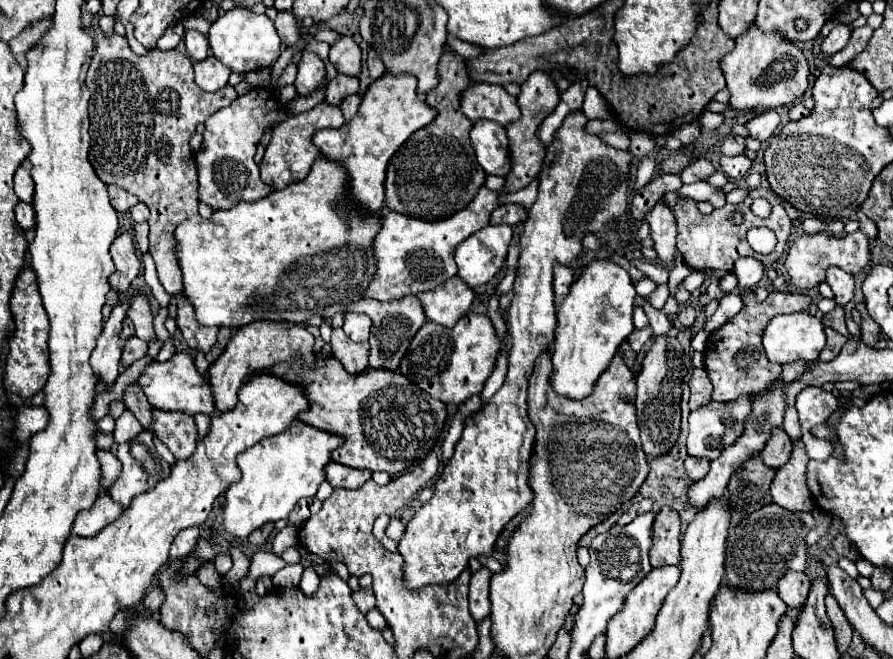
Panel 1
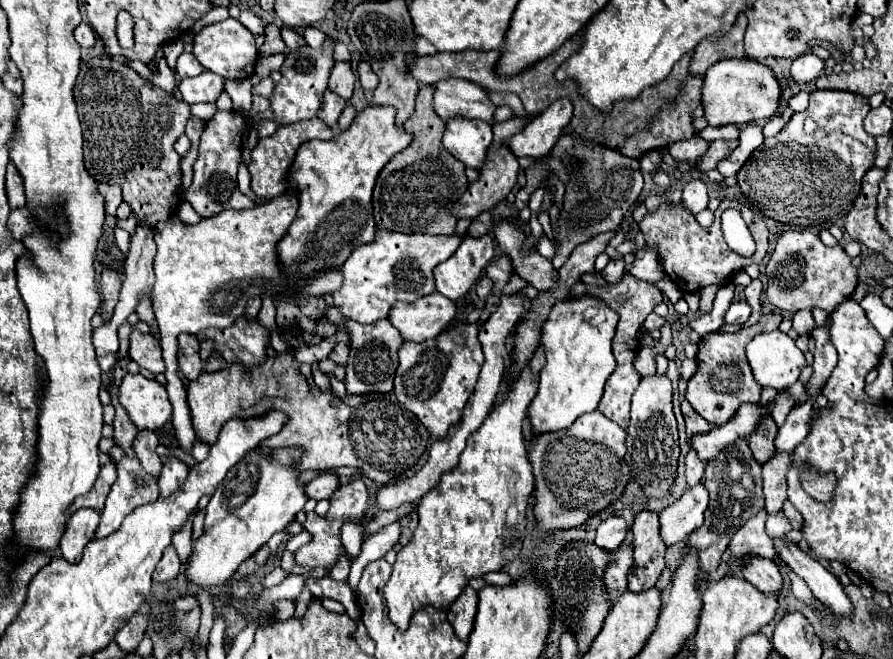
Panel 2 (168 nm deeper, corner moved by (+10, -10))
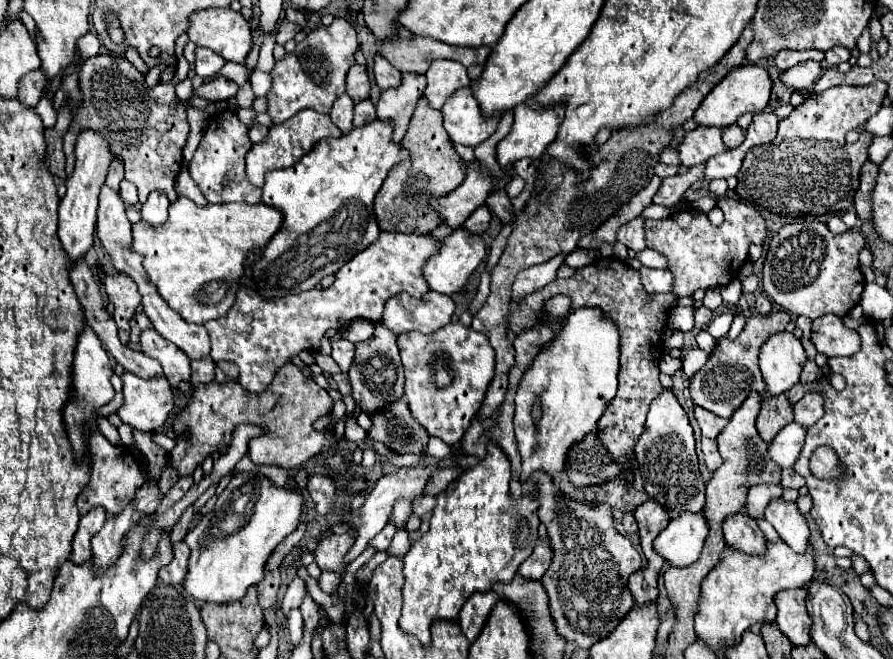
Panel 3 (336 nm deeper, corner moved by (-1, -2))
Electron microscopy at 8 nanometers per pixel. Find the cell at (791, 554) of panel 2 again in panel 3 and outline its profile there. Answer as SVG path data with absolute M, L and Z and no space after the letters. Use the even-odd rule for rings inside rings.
M783 498L773 500L765 510L765 518L795 552L805 552L809 544L809 526L797 508L797 502L787 502Z

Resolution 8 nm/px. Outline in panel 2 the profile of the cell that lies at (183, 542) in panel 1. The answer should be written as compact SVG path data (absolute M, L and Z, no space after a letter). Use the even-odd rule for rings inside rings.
M168 546L164 550L164 554L162 554L162 558L160 558L160 562L158 562L152 578L154 578L154 582L168 582L168 580L172 580L172 578L178 576L180 568L182 568L182 564L178 560L176 548L174 546Z

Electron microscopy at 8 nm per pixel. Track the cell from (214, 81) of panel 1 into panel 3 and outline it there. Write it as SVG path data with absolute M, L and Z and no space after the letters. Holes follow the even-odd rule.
M215 78L211 82L201 84L195 94L207 98L209 102L217 102L217 100L229 100L231 96L235 96L239 90L239 86L227 78Z

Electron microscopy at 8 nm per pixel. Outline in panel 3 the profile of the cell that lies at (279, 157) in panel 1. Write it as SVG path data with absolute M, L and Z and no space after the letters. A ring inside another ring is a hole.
M301 110L295 116L291 116L289 120L285 120L283 124L271 126L269 134L259 142L253 144L251 150L247 152L247 180L261 188L263 186L263 176L265 172L277 170L277 168L289 168L295 162L299 162L307 152L313 150L313 146L323 140L323 138L339 138L341 130L331 122L329 114L319 114L315 110Z

